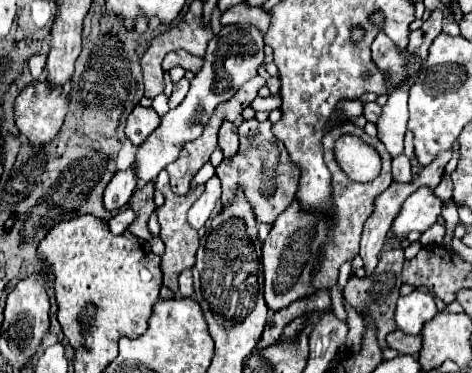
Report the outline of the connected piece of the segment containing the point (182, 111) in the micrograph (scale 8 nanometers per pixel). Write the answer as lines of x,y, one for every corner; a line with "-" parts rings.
250,23
224,25
222,31
210,39
208,49
206,49
206,57
204,57
204,67
192,79
192,85
190,85
186,99
176,109
170,109
162,117
162,123
158,125
158,129
154,129
154,135
150,135
150,139
146,139
146,143
140,145
140,151
136,155
136,171
138,171
138,179
142,183
156,179
156,175
168,163
178,159
184,143
194,141
202,135
202,129
204,129
206,121
210,119
214,107
218,103
230,99
230,95
234,95
234,91
238,91
238,87
246,79
256,75
256,69
264,61
262,49
264,49
262,33
258,27
254,27

